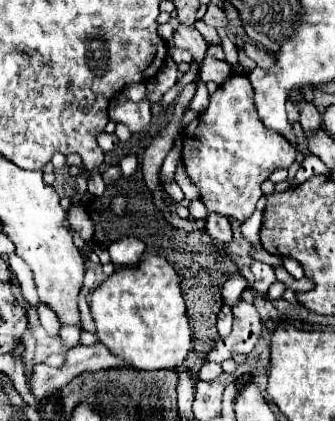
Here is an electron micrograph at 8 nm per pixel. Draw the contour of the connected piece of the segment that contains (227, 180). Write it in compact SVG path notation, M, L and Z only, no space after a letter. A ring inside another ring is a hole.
M231 74L217 92L209 96L209 106L183 128L183 166L191 182L199 188L199 200L207 212L229 220L247 220L263 196L261 184L279 168L295 162L297 148L275 130L263 126L253 104L253 86L243 74Z

